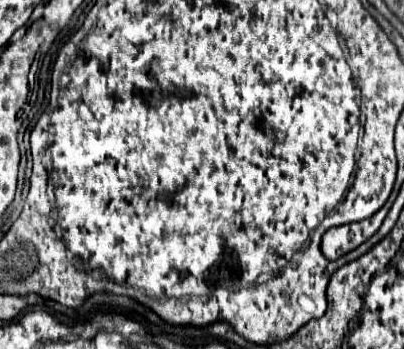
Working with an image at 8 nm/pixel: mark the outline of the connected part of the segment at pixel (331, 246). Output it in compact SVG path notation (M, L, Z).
M384 205L376 215L372 215L370 219L361 222L348 223L348 225L338 225L328 229L322 235L322 243L320 243L320 251L328 261L336 261L338 257L346 255L348 251L356 249L358 245L362 245L366 239L370 239L378 227L382 225L386 213L388 213L388 205Z

